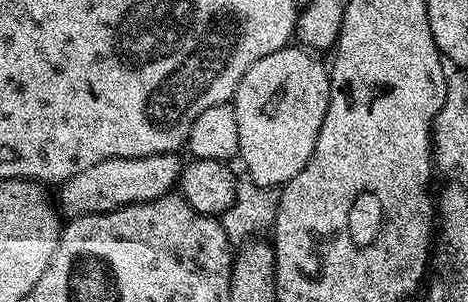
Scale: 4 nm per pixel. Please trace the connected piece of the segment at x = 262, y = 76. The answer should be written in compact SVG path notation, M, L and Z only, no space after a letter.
M293 43L279 51L271 51L271 55L263 55L263 59L259 59L259 63L254 63L251 71L243 75L233 93L231 104L239 123L239 161L245 164L249 172L246 173L248 180L264 189L283 187L295 179L295 175L307 167L311 151L315 151L315 139L319 139L319 127L323 127L329 102L329 70L326 62L321 62L317 57L320 56Z

